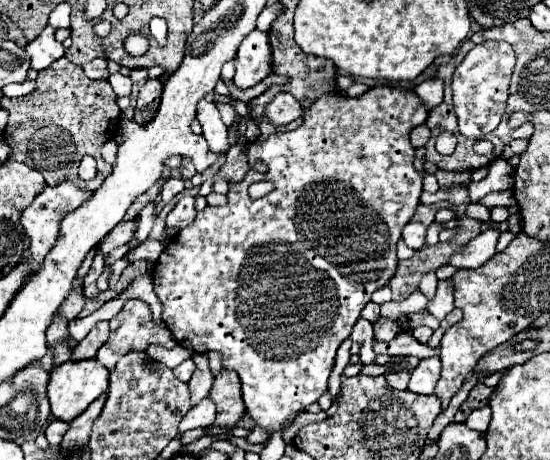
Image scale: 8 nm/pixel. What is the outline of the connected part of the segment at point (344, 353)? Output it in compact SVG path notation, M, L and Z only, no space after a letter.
M346 338L346 340L340 344L338 356L336 356L336 366L334 366L336 372L342 372L344 366L350 362L350 346L352 346L352 340L350 340L350 338Z

